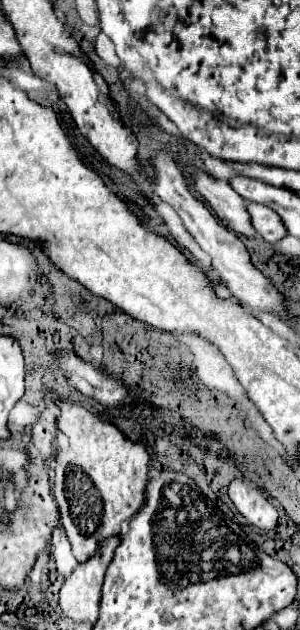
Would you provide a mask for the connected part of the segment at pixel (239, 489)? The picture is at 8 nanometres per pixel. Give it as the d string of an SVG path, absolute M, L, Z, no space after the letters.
M233 480L229 484L229 498L235 508L257 528L269 530L277 524L277 510L269 498L253 484L245 480Z

